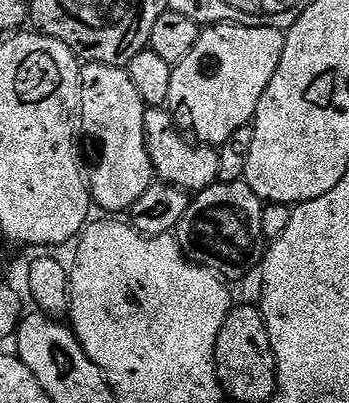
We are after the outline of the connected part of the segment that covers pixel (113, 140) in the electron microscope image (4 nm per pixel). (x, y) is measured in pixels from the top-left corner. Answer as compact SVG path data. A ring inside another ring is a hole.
M90 63L84 64L79 74L78 101L79 109L83 112L83 129L99 144L99 162L96 163L95 170L92 173L90 170L89 173L92 202L107 212L104 214L126 214L156 180L155 168L149 159L145 143L145 111L148 106L143 104L141 95L137 95L137 87L133 87L133 79L129 79L126 69Z

